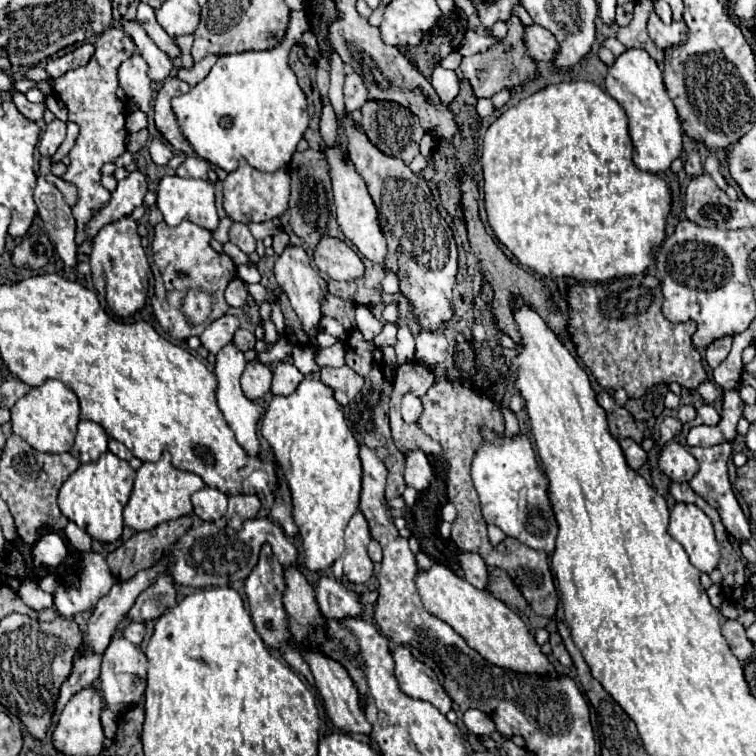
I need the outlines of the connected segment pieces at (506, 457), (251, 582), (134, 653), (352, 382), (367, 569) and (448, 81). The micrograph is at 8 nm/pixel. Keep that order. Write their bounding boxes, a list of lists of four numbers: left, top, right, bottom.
[[472,430,558,554],[244,544,292,650],[100,636,148,714],[320,366,364,406],[344,512,372,584],[431,64,460,104]]

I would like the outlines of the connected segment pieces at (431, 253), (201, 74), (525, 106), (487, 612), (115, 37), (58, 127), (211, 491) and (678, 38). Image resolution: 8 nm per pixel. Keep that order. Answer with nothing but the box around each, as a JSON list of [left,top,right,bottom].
[[340,112,458,368],[178,54,218,86],[482,82,670,282],[414,564,556,676],[52,26,136,238],[38,120,66,156],[192,486,228,522],[648,12,686,48]]

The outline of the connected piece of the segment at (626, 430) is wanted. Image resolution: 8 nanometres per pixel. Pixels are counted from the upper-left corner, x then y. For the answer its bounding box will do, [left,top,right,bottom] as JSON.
[598,390,642,442]

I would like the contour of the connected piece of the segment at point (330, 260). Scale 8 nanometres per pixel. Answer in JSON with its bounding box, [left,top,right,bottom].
[314,238,364,280]

